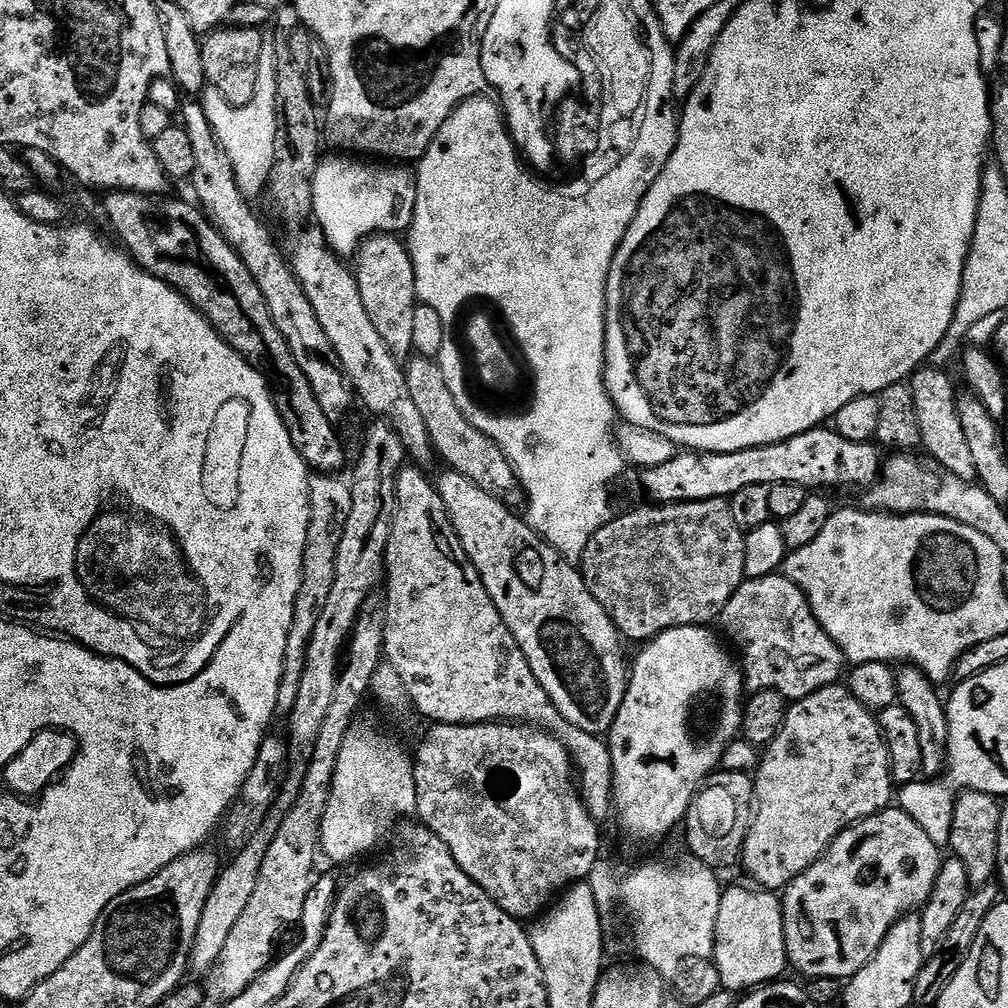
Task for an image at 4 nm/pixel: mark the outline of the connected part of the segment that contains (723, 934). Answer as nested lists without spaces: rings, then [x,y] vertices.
[[[751,887],[723,889],[711,959],[716,963],[720,987],[726,992],[751,992],[781,979],[790,968],[781,897],[775,891]]]

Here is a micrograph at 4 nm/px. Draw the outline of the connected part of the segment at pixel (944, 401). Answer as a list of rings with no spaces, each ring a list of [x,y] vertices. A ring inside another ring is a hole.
[[[921,366],[912,373],[910,383],[914,394],[914,406],[918,409],[918,423],[922,430],[922,448],[935,463],[963,480],[976,480],[974,457],[970,455],[970,445],[966,443],[966,434],[962,422],[958,419],[956,397],[958,389],[952,385],[945,369],[940,366]]]

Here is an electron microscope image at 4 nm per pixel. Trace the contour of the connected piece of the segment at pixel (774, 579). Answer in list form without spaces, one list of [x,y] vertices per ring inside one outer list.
[[[786,575],[745,579],[734,598],[726,602],[718,624],[724,627],[723,635],[736,643],[738,656],[740,651],[739,659],[749,693],[761,692],[765,688],[782,694],[785,701],[795,702],[827,684],[837,683],[845,671],[842,650],[838,650],[834,638],[822,630],[802,590]]]

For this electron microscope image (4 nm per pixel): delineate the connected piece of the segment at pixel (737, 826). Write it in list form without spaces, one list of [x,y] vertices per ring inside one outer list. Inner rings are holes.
[[[717,770],[700,785],[700,791],[690,802],[688,815],[682,821],[691,855],[715,870],[728,868],[741,859],[748,827],[752,825],[756,789],[754,780],[746,772]]]

